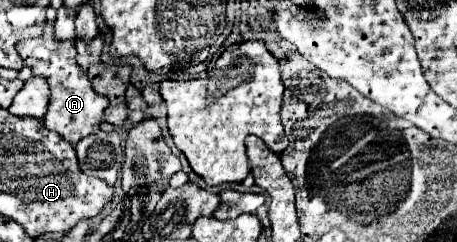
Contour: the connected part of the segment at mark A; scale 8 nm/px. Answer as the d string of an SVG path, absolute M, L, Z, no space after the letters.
M46 26L46 30L38 38L18 42L16 50L18 50L20 58L24 60L24 66L28 66L34 76L44 78L50 86L52 100L50 100L50 110L44 116L44 126L48 126L48 130L56 130L70 144L76 144L84 136L98 132L98 126L102 122L102 114L108 106L108 98L98 96L92 90L90 80L80 72L80 68L76 64L74 40L60 42L54 38L52 26Z

